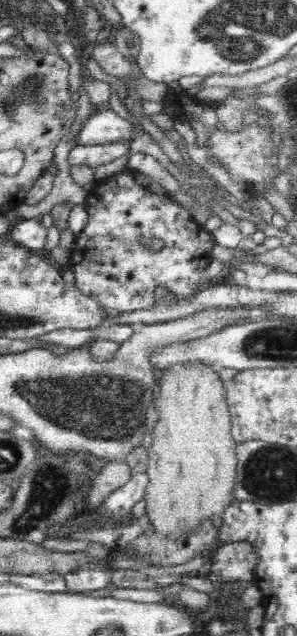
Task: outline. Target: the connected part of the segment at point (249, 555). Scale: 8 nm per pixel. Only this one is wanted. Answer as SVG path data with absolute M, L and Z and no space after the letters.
M248 541L221 544L211 557L209 576L219 584L221 579L229 583L254 583L260 557Z

